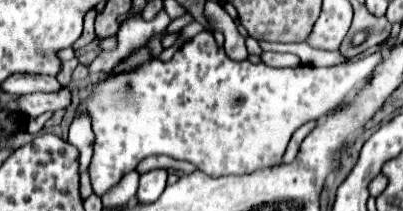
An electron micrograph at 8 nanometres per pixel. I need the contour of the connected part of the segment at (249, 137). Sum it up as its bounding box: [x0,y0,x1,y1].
[79,31,381,195]

